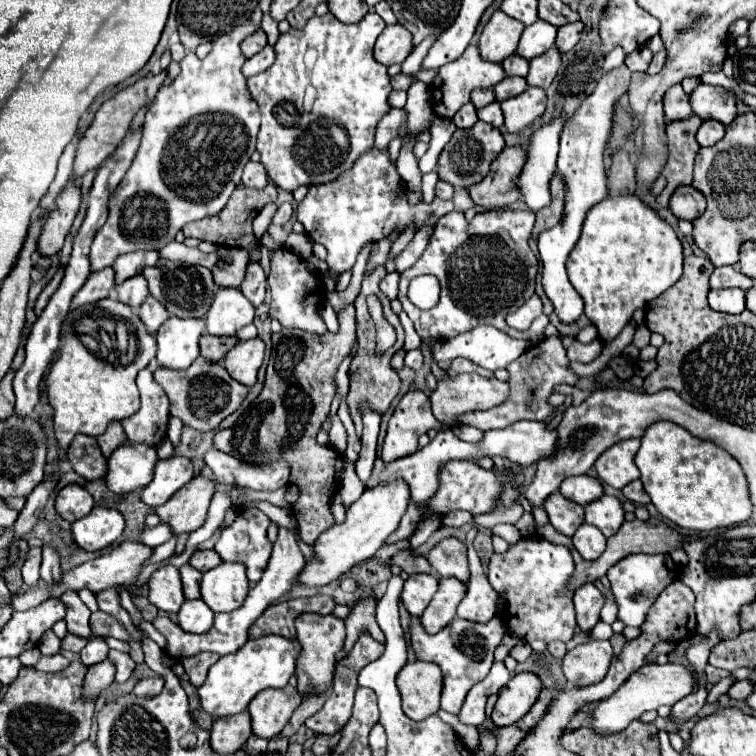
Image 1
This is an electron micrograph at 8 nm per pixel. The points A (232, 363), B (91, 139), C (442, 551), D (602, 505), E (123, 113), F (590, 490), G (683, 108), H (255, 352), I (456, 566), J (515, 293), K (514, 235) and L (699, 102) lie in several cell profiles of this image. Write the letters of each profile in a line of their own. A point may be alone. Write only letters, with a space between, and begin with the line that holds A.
A H
B E
C I
D
F
G
J K
L

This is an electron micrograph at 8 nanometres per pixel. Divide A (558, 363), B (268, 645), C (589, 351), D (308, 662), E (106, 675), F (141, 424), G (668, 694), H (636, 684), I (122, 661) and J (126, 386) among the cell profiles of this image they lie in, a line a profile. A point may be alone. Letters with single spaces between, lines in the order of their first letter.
A
B
C
D
E
F
G H
I
J

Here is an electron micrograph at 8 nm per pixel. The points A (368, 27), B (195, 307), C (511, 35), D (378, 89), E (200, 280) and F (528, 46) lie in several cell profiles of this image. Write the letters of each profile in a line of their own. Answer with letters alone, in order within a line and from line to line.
A D
B E
C
F

